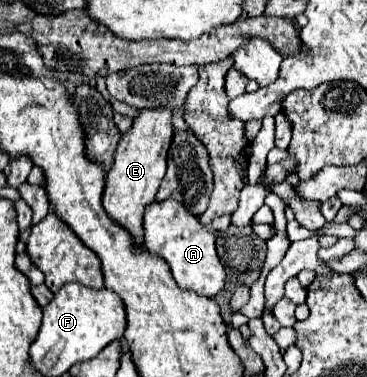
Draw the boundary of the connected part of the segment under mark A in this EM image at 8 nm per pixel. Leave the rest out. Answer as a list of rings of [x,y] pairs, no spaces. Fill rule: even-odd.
[[[173,200],[151,202],[145,210],[143,226],[145,226],[145,248],[169,264],[171,274],[181,288],[193,290],[201,296],[215,296],[217,292],[223,290],[225,272],[215,250],[215,236],[199,222],[197,216],[189,214],[189,210],[181,206],[181,202]]]

